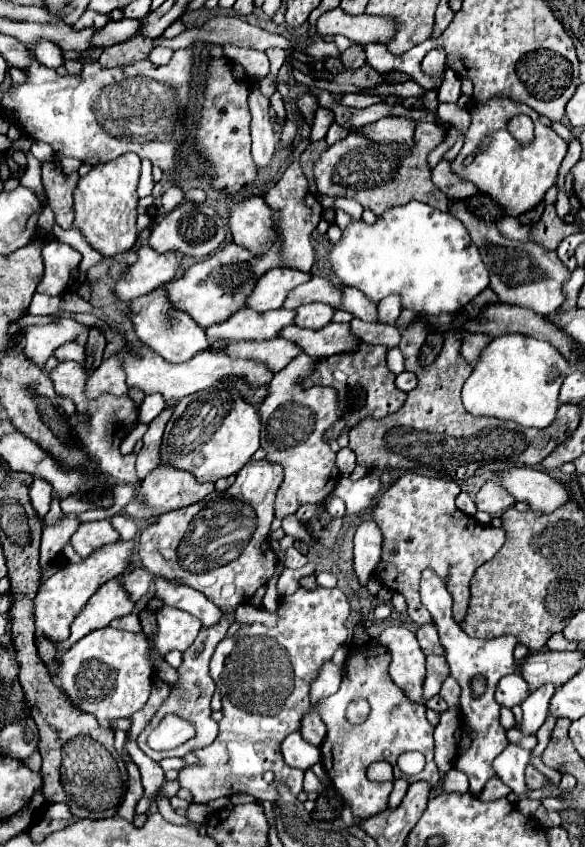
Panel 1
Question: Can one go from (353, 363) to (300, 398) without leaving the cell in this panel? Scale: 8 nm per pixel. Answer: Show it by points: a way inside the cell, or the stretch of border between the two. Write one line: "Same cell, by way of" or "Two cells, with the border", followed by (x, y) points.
Two cells, with the border (302, 385), (304, 388), (329, 386), (337, 390), (342, 418), (325, 433), (324, 440), (327, 441)

